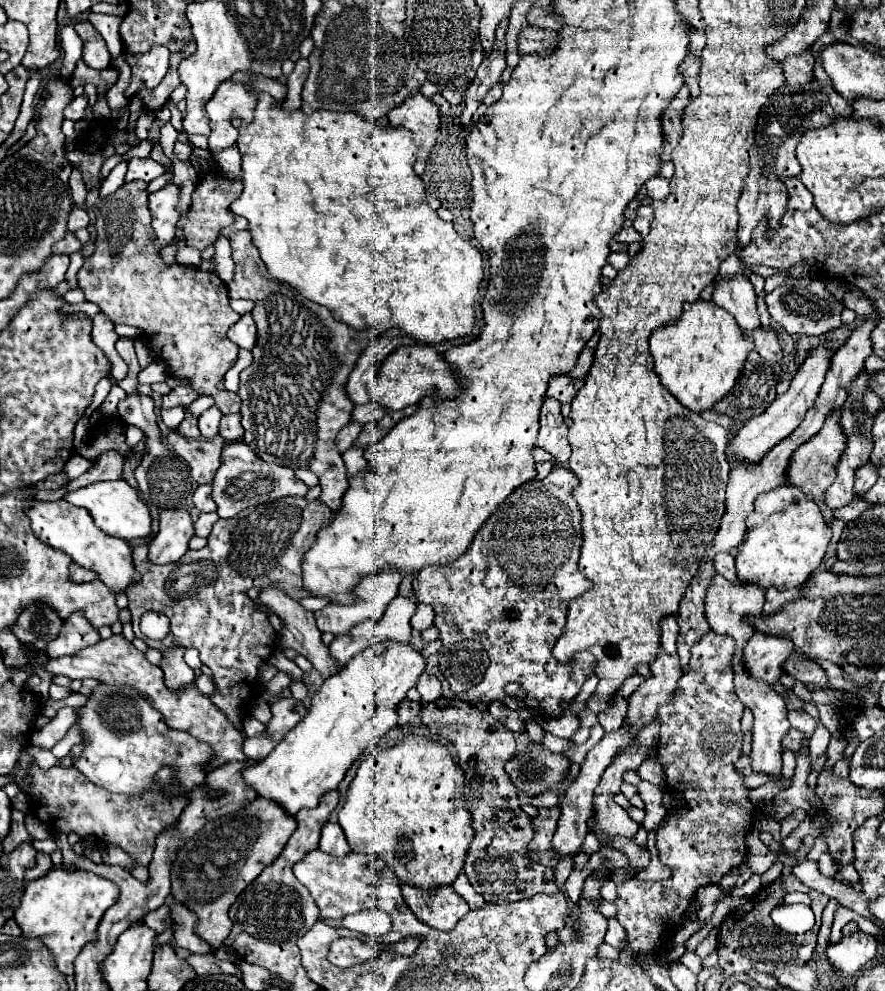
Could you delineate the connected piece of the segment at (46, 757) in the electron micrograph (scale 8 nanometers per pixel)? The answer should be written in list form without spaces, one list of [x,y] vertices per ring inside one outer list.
[[[30,745],[27,748],[28,753],[34,757],[36,763],[39,767],[43,769],[50,769],[53,766],[61,766],[61,767],[71,767],[72,759],[71,754],[67,755],[64,758],[57,759],[51,753],[50,750],[41,749],[39,747],[35,747]]]

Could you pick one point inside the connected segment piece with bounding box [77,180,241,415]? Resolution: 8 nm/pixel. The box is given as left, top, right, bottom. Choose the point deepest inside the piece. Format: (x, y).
(184, 313)

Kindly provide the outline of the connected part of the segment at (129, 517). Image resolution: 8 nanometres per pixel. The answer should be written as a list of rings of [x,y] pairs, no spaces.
[[[125,479],[117,481],[97,481],[87,487],[69,491],[65,495],[65,501],[83,509],[89,509],[91,517],[95,519],[95,525],[119,539],[135,539],[135,537],[147,537],[151,533],[151,515],[149,507],[139,499],[139,491],[133,489]]]

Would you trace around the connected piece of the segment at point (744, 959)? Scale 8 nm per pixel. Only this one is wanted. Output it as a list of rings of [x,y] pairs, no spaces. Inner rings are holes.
[[[779,877],[777,881],[773,881],[771,885],[767,887],[761,887],[755,895],[751,895],[741,907],[733,909],[725,921],[721,923],[719,927],[719,945],[717,945],[717,955],[719,955],[719,965],[723,971],[729,971],[731,975],[733,973],[741,973],[741,971],[761,971],[761,973],[769,973],[773,975],[779,967],[789,967],[789,965],[807,965],[813,957],[813,949],[815,949],[815,943],[817,943],[817,931],[819,931],[819,917],[825,909],[825,905],[829,903],[829,897],[823,895],[823,893],[817,893],[813,889],[809,889],[807,885],[799,883],[797,877]],[[789,891],[803,891],[807,893],[813,903],[813,911],[815,911],[815,917],[817,917],[817,923],[815,927],[809,931],[809,933],[803,933],[803,935],[789,935],[789,933],[783,933],[781,929],[775,927],[775,923],[771,921],[771,911],[773,907],[781,905],[785,893]]]

